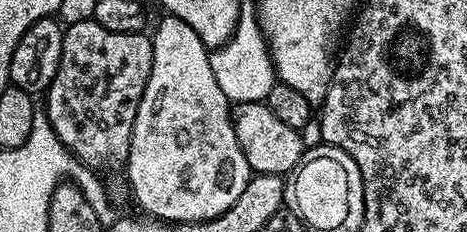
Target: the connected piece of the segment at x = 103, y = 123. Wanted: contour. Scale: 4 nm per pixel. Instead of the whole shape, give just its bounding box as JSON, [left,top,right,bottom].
[45,19,153,170]

